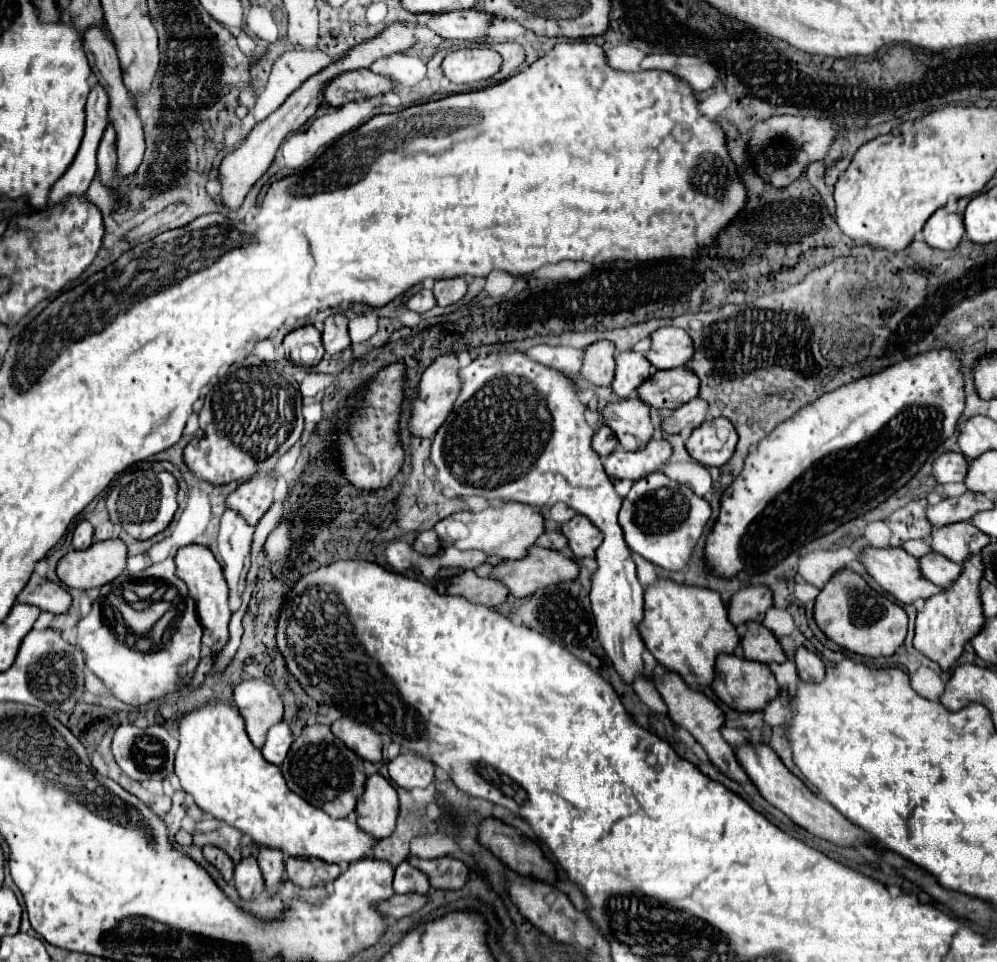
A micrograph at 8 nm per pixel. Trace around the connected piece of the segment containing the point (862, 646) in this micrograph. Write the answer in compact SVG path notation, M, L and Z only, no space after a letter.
M841 570L831 576L817 596L813 616L827 638L831 638L841 648L869 658L893 656L907 636L905 610L873 590L859 574L851 570Z

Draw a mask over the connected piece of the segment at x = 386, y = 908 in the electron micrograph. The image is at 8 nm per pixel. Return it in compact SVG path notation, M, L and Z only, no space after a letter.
M395 894L393 898L389 898L389 902L381 902L381 906L377 906L377 910L399 920L399 918L413 916L415 912L419 912L427 904L427 900L429 898L423 894L403 894L403 896Z

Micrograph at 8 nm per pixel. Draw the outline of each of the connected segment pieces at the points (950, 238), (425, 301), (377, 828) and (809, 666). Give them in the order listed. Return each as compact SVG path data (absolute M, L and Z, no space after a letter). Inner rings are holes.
M945 208L937 210L923 228L923 238L931 248L937 250L955 250L957 242L963 236L963 218L959 214L947 212Z
M423 288L423 290L417 292L415 296L411 296L411 298L405 302L405 306L407 306L409 310L417 312L417 314L423 314L423 312L427 312L427 310L431 310L431 308L435 306L433 292L427 290L427 288Z
M371 774L365 782L365 794L357 802L357 824L377 840L389 836L399 814L397 790L381 774Z
M795 648L793 662L797 666L799 678L805 682L819 682L825 676L823 660L817 654L809 652L807 648Z

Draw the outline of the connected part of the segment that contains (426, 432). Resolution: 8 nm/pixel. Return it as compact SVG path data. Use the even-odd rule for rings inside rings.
M443 354L439 356L421 376L419 382L419 390L415 394L415 398L411 398L411 418L409 418L409 432L417 438L431 438L437 428L445 422L445 418L449 416L453 402L461 390L461 380L457 378L457 354Z

